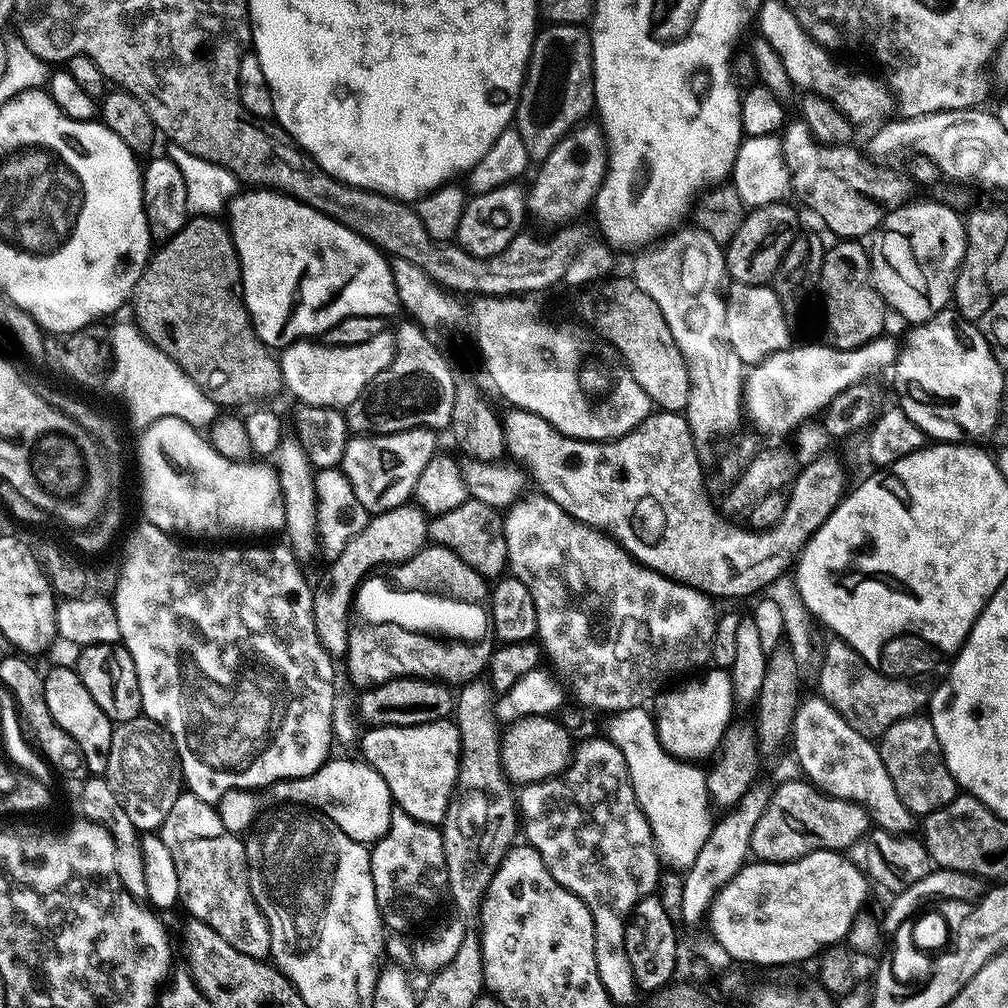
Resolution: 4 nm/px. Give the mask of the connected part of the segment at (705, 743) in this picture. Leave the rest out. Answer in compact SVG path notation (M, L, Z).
M712 668L706 676L688 683L684 688L663 691L655 699L653 713L661 747L675 758L702 762L721 747L724 733L732 722L736 699L732 690L732 675L727 669Z

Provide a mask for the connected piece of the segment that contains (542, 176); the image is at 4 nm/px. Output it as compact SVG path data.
M583 123L560 140L539 168L534 182L527 189L525 207L532 217L546 218L550 230L573 223L587 207L593 205L607 168L607 141L599 125Z

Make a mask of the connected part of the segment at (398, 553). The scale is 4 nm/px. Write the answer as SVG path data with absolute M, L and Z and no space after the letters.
M409 502L394 510L375 513L369 519L362 534L354 534L350 542L346 542L346 550L338 554L338 558L327 565L324 577L315 581L312 593L314 606L314 630L318 630L318 638L324 649L334 658L348 655L348 629L350 613L354 608L356 592L369 575L377 571L379 564L395 566L404 564L414 554L418 554L429 543L429 517L415 503Z

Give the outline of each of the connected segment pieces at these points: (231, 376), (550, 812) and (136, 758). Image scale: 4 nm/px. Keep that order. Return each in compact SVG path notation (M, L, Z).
M192 216L182 226L182 230L178 230L178 234L174 234L169 240L163 241L151 253L148 265L145 266L143 274L138 278L136 288L132 291L130 297L130 308L136 311L134 323L140 329L141 334L155 348L162 350L162 354L166 354L171 358L221 409L240 410L238 408L242 407L243 404L256 406L259 405L256 404L259 400L268 400L271 396L276 396L279 392L282 392L284 379L282 378L279 359L274 355L273 349L266 347L261 342L254 330L252 316L248 313L248 307L244 304L244 287L242 286L242 274L240 273L240 259L236 257L236 247L232 241L232 234L229 232L227 223L223 219L215 216Z
M593 738L581 740L575 745L572 758L568 762L567 768L558 776L552 776L548 780L540 780L537 784L526 784L518 792L518 812L522 817L522 828L528 831L527 843L544 860L544 865L550 870L550 874L566 890L570 890L575 896L580 896L582 902L590 910L594 918L594 962L598 966L598 978L602 978L602 984L610 994L615 1005L632 1004L638 997L634 970L630 970L630 958L626 954L626 926L628 916L634 910L641 898L653 895L657 891L656 883L660 880L662 865L659 854L656 852L655 838L652 836L651 824L648 821L645 809L642 807L641 797L638 795L637 785L634 783L633 773L628 773L630 761L624 756L624 752L614 745L607 738Z
M143 714L121 725L117 734L116 746L111 747L108 754L112 764L108 767L106 779L116 780L120 788L124 788L124 784L128 784L128 788L144 788L144 792L148 792L148 800L163 799L165 790L176 783L176 767L180 765L180 755L176 752L172 735Z

